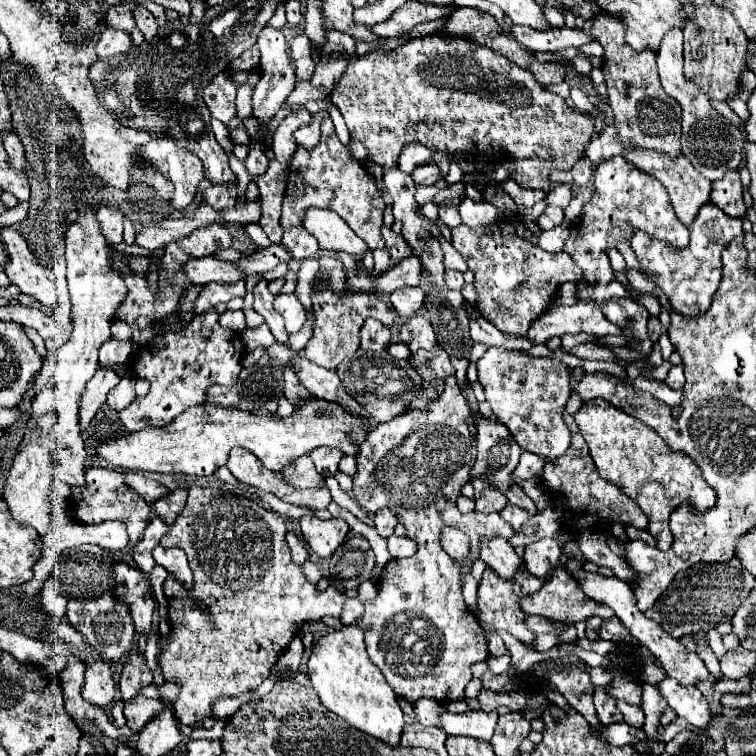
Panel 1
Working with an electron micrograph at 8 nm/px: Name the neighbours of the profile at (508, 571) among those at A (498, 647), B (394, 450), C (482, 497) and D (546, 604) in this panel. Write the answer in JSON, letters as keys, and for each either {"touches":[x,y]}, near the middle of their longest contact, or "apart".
{"A":"apart","B":{"touches":[489,538]},"C":"apart","D":"apart"}

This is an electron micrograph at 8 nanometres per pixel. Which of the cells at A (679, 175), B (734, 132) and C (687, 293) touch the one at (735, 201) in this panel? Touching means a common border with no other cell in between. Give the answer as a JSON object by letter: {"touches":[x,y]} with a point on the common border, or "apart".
{"A":{"touches":[710,191]},"B":{"touches":[725,174]},"C":{"touches":[724,211]}}

